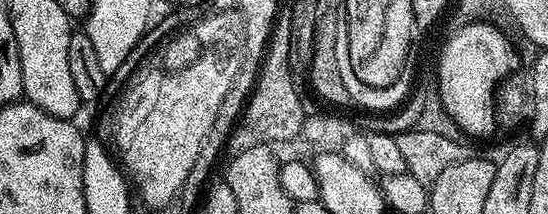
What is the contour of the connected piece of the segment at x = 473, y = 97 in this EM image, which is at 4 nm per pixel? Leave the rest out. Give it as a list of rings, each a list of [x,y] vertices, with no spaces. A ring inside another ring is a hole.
[[[470,22],[457,28],[443,46],[436,66],[438,100],[464,135],[488,136],[498,126],[493,103],[495,91],[519,67],[519,53],[495,23]]]

